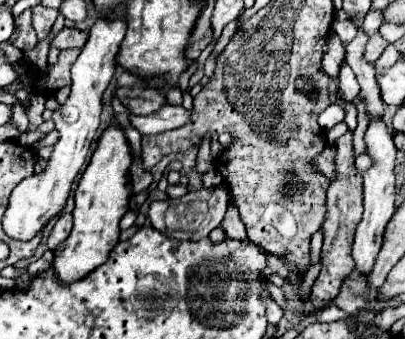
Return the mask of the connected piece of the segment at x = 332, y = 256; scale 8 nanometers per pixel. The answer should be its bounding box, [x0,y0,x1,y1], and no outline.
[312,132,362,312]

